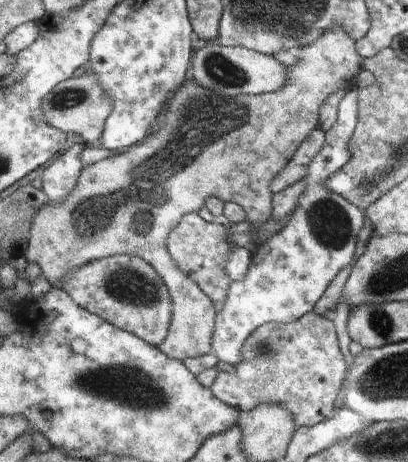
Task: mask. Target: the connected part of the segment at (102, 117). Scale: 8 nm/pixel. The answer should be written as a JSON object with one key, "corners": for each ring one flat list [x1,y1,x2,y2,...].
{"corners":[[82,70,53,87,42,100,42,113,49,126,65,134,77,133,85,140,84,145,91,148,100,147,99,139,104,131,103,123,111,117,113,107,114,100,110,98,108,92,105,93,98,76,94,73,84,73]]}

